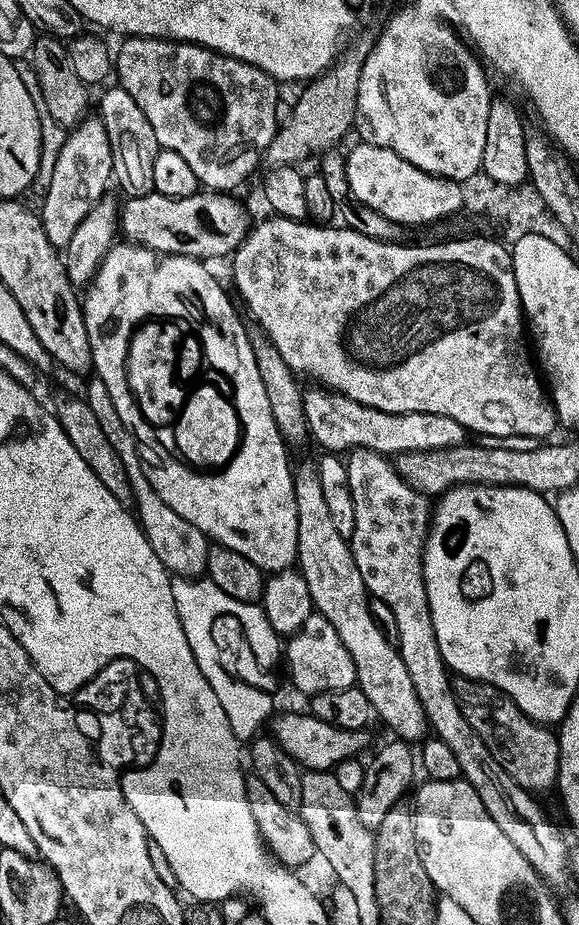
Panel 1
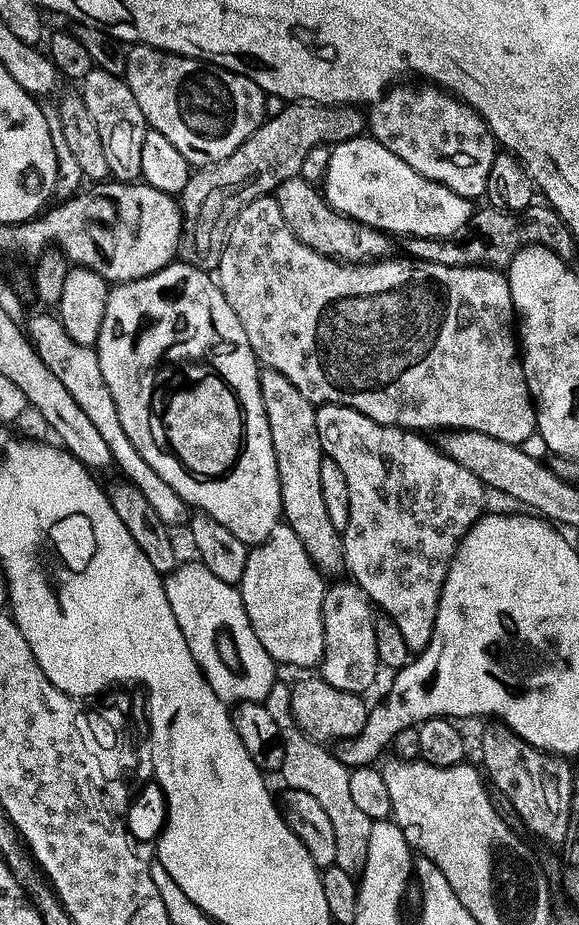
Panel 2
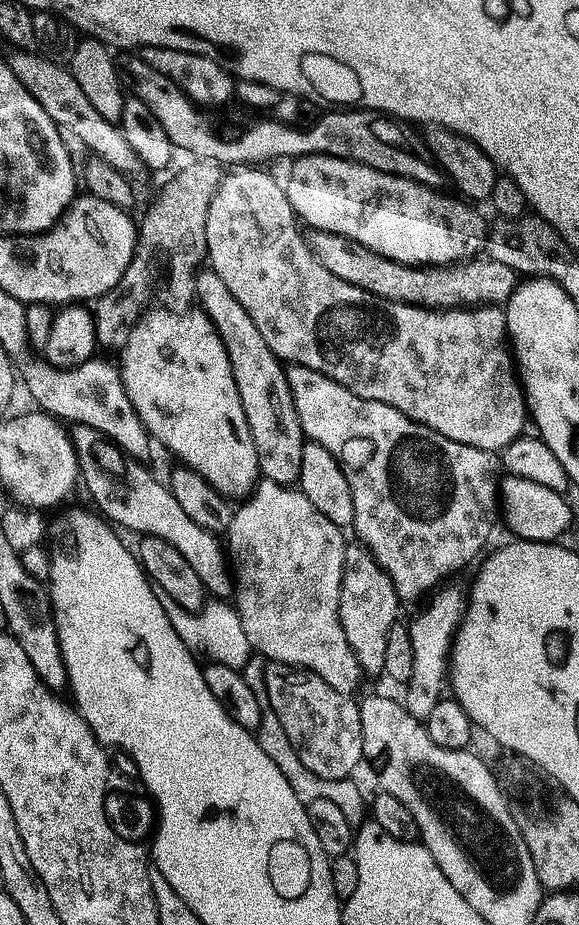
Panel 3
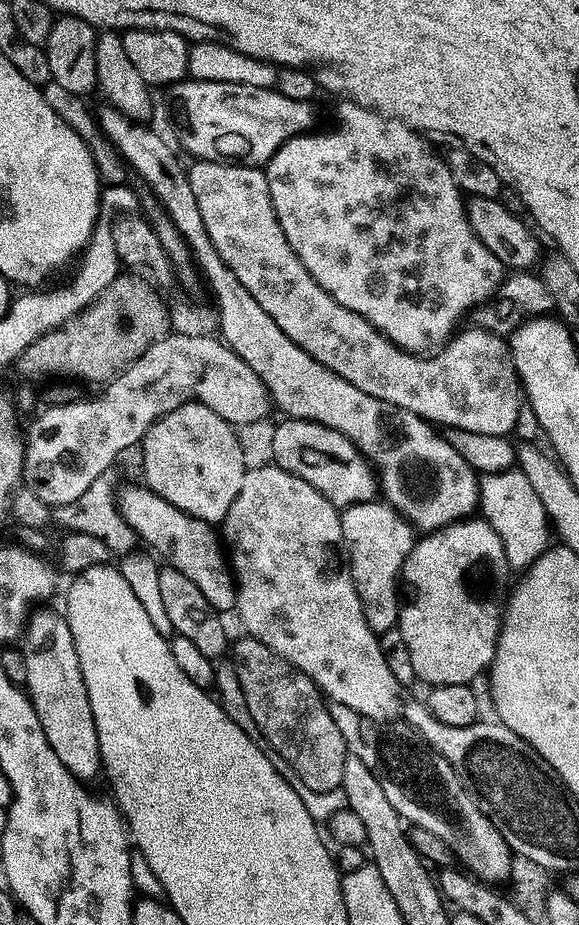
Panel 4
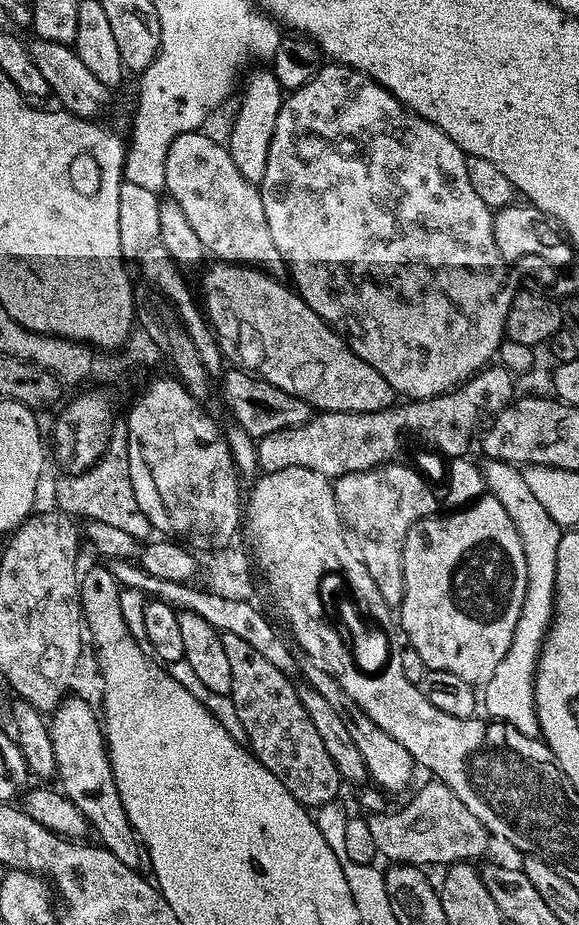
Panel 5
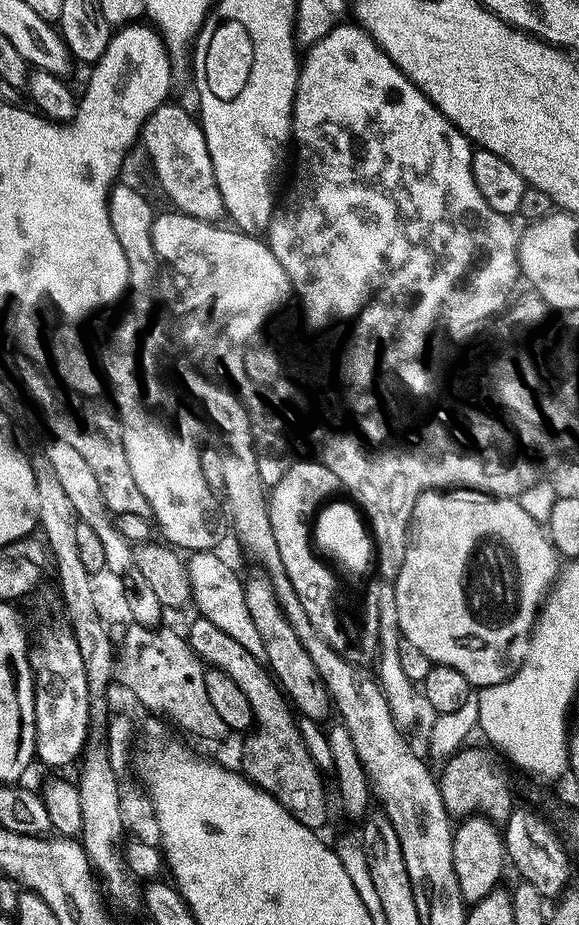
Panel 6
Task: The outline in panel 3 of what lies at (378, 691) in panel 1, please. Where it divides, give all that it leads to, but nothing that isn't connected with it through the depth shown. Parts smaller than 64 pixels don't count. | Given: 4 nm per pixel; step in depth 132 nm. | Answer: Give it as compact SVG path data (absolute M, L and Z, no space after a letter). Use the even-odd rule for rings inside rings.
M204 270L199 273L196 300L212 319L212 325L226 346L226 354L230 354L230 366L234 370L234 382L238 382L238 394L242 394L246 422L250 422L250 434L254 434L254 444L258 446L263 479L283 488L299 485L306 437L294 406L294 394L285 365L273 354L270 346L266 346L266 338L258 334L254 318L242 310L234 294L226 290L226 282L222 282L216 272Z

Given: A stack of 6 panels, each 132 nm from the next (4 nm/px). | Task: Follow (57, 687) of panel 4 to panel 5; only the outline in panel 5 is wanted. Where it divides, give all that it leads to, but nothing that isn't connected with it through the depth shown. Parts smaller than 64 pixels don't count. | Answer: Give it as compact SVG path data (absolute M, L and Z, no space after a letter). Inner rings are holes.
M64 699L58 711L51 713L50 727L54 744L54 758L58 773L58 784L65 796L86 814L89 827L100 835L99 843L118 858L130 870L140 872L142 854L146 850L140 837L132 829L126 806L118 794L118 786L112 769L112 759L108 757L106 734L102 729L98 712L84 700Z

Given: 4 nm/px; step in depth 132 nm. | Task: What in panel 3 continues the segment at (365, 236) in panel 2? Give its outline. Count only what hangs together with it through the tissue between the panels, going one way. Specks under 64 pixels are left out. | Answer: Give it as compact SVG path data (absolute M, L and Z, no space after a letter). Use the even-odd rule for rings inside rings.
M312 230L307 233L306 239L314 258L318 258L318 262L322 262L334 278L350 286L358 286L358 290L383 300L391 300L393 304L412 304L416 308L433 310L504 306L518 287L516 272L490 258L477 258L447 268L411 268L390 258L382 258L338 234Z

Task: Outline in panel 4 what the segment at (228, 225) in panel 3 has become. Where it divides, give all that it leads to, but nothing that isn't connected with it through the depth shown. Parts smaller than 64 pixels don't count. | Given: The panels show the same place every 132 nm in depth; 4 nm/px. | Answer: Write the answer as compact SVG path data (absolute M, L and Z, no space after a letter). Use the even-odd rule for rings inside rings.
M196 162L192 166L193 168L190 168L188 172L188 177L194 186L194 198L198 201L198 210L202 212L203 221L206 223L206 230L210 234L210 242L214 242L215 249L218 250L222 260L226 262L226 266L230 266L230 270L238 278L238 282L242 282L242 286L250 294L254 295L254 302L258 302L258 306L262 306L262 310L266 310L266 314L270 314L270 318L274 318L274 322L278 322L278 326L282 330L282 334L286 334L286 338L290 338L302 350L306 350L306 354L313 356L319 364L325 364L334 374L338 374L346 382L358 386L358 390L362 390L362 394L370 394L370 398L378 398L378 402L387 402L389 406L401 412L409 412L415 416L421 416L425 422L433 426L439 426L441 429L450 428L449 430L457 432L468 431L480 435L494 435L507 438L512 436L511 432L515 430L516 423L520 420L522 385L520 375L516 373L516 359L513 358L509 341L505 337L495 336L493 332L487 332L484 328L472 326L469 327L469 332L464 332L465 330L457 331L456 335L435 354L424 355L405 352L400 345L393 344L384 333L378 331L369 320L354 314L350 310L346 310L346 306L342 306L329 292L322 290L322 286L318 286L316 279L308 273L306 266L293 252L290 242L278 222L278 214L274 210L274 202L270 198L268 175L265 171L262 171L259 167L233 166L231 163Z

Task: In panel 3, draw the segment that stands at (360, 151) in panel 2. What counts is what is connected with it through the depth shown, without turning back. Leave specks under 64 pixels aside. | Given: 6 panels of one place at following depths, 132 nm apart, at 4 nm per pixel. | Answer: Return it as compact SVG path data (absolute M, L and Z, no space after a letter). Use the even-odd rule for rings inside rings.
M305 156L291 166L292 177L286 180L290 206L299 219L301 216L309 224L309 229L338 234L382 258L390 258L411 268L447 268L471 262L485 251L489 225L484 225L483 218L472 209L475 207L463 199L451 200L443 191L427 188L404 177L380 173L366 165L340 160L338 157Z

